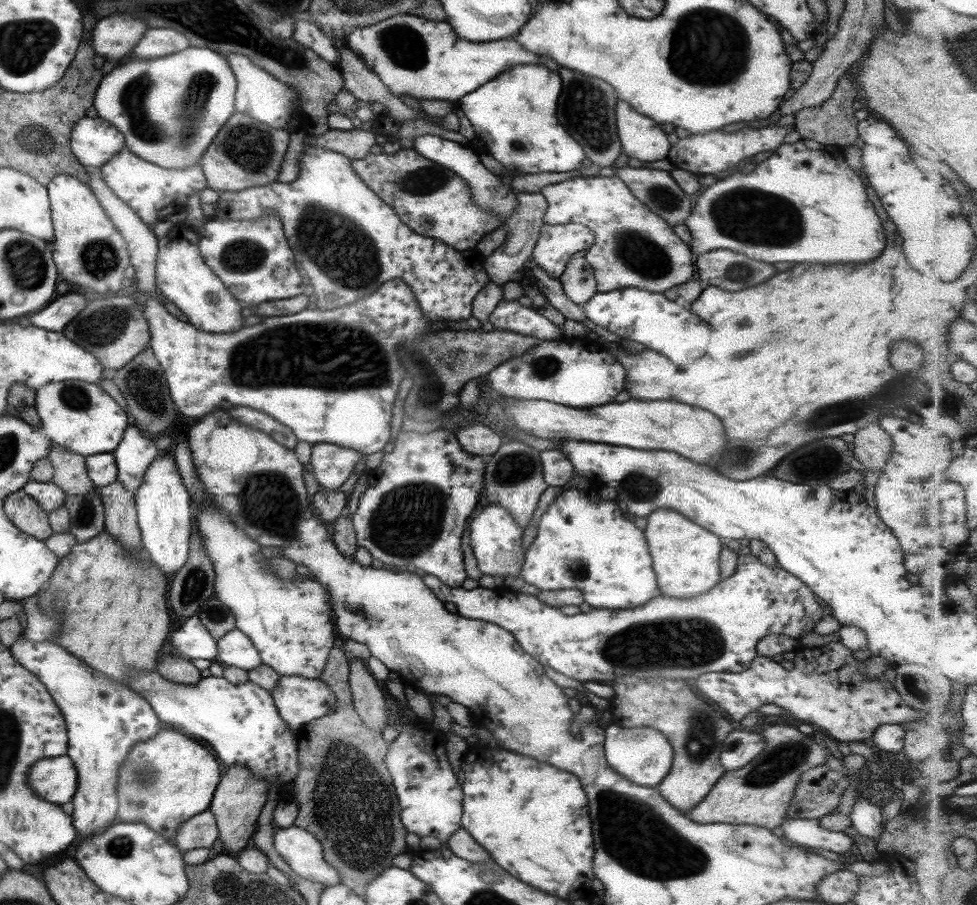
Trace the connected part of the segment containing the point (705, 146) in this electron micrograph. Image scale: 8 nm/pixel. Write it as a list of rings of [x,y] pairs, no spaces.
[[[786,120],[761,130],[748,129],[734,132],[734,134],[710,132],[710,134],[700,134],[700,136],[690,136],[690,138],[686,136],[684,140],[679,140],[671,146],[668,160],[676,169],[682,169],[695,175],[718,174],[718,172],[736,167],[743,158],[778,148],[784,143],[784,136],[794,129],[796,130],[794,122]]]

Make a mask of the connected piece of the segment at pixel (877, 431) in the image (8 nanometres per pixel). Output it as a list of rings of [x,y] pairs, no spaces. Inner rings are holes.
[[[877,422],[854,433],[853,454],[870,472],[881,471],[890,459],[892,437]]]

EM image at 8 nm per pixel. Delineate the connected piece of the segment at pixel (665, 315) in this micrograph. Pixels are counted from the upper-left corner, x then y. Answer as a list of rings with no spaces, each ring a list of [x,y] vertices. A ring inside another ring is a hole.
[[[621,288],[610,292],[597,292],[585,303],[585,316],[595,325],[606,328],[621,339],[643,344],[646,349],[670,358],[674,364],[694,360],[696,350],[704,350],[710,342],[710,326],[688,308],[678,306],[675,300],[664,298],[663,293],[648,292],[642,288]]]

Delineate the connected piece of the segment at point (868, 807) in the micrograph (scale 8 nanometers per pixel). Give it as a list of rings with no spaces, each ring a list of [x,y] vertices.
[[[858,798],[849,818],[852,820],[852,827],[860,835],[878,843],[886,825],[886,820],[878,806],[864,798]]]

